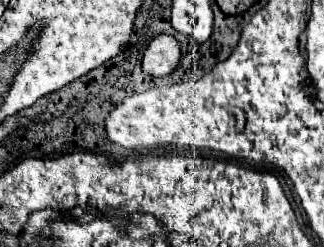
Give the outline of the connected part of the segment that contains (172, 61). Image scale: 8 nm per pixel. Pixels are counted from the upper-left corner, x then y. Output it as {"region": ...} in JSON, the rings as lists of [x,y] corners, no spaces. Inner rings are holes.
{"region":[[[158,34],[146,48],[142,70],[150,76],[166,76],[180,62],[180,44],[170,34]]]}

